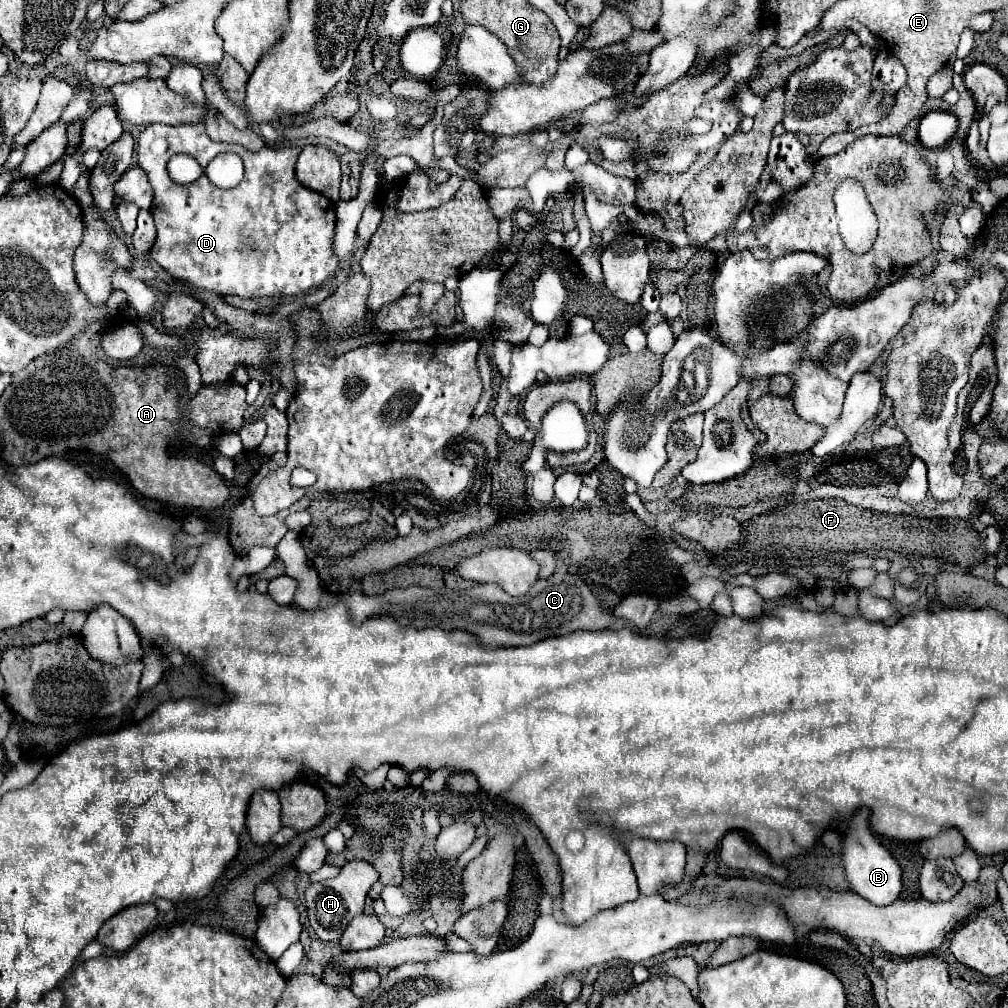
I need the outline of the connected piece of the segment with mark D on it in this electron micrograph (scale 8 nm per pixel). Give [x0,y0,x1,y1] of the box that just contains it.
[138,124,338,298]

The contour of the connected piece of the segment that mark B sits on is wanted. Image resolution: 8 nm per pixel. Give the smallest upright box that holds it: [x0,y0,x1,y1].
[844,810,902,906]

